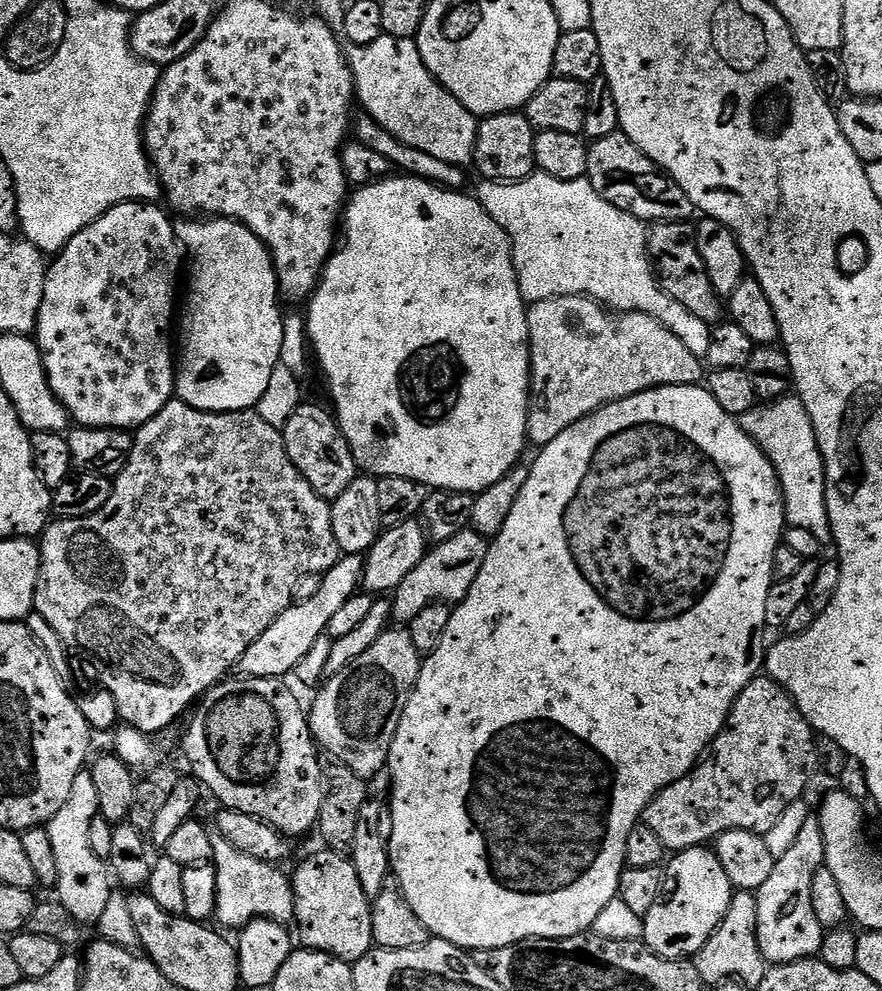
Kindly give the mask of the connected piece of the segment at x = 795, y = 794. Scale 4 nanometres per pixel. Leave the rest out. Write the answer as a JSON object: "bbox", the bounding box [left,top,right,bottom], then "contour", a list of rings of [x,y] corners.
{"bbox":[642,674,818,853],"contour":[[[767,674],[751,680],[728,713],[724,728],[712,739],[706,755],[696,767],[690,769],[678,782],[666,786],[646,806],[642,823],[654,830],[662,846],[669,853],[685,852],[691,848],[711,845],[726,830],[750,830],[766,833],[790,802],[805,795],[812,771],[817,771],[816,742],[818,736],[800,713],[788,691]]]}

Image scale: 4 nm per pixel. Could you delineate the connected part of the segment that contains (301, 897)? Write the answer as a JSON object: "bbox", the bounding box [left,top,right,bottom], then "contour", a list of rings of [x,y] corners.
{"bbox":[291,851,374,962],"contour":[[[323,851],[306,857],[297,866],[296,873],[291,873],[296,910],[295,931],[303,947],[325,952],[339,960],[355,962],[374,947],[372,901],[366,890],[362,890],[362,882],[358,882],[358,870],[354,870],[351,859],[343,852]]]}

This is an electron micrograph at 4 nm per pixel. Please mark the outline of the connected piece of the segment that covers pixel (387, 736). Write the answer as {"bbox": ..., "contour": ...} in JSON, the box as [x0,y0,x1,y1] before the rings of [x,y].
{"bbox":[307,627,422,782],"contour":[[[389,627],[380,635],[378,642],[366,650],[366,654],[358,654],[358,658],[354,658],[354,662],[347,664],[336,676],[327,677],[326,683],[319,689],[320,697],[313,702],[312,708],[310,704],[307,713],[308,727],[312,729],[317,745],[323,751],[325,748],[347,771],[365,782],[372,782],[379,772],[387,769],[394,734],[398,730],[402,710],[406,710],[406,702],[418,682],[421,663],[422,653],[414,646],[414,638],[410,638],[407,627]]]}

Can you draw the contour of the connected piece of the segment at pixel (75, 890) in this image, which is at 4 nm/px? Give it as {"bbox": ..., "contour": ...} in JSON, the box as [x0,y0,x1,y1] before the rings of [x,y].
{"bbox":[46,770,114,926],"contour":[[[85,770],[74,778],[74,790],[70,790],[70,798],[58,814],[46,825],[50,834],[50,842],[54,845],[54,862],[58,862],[58,882],[54,892],[58,902],[74,914],[74,918],[82,926],[99,925],[106,902],[110,902],[114,891],[114,877],[102,858],[94,854],[90,846],[90,822],[100,815],[98,789],[94,786],[91,771]]]}

